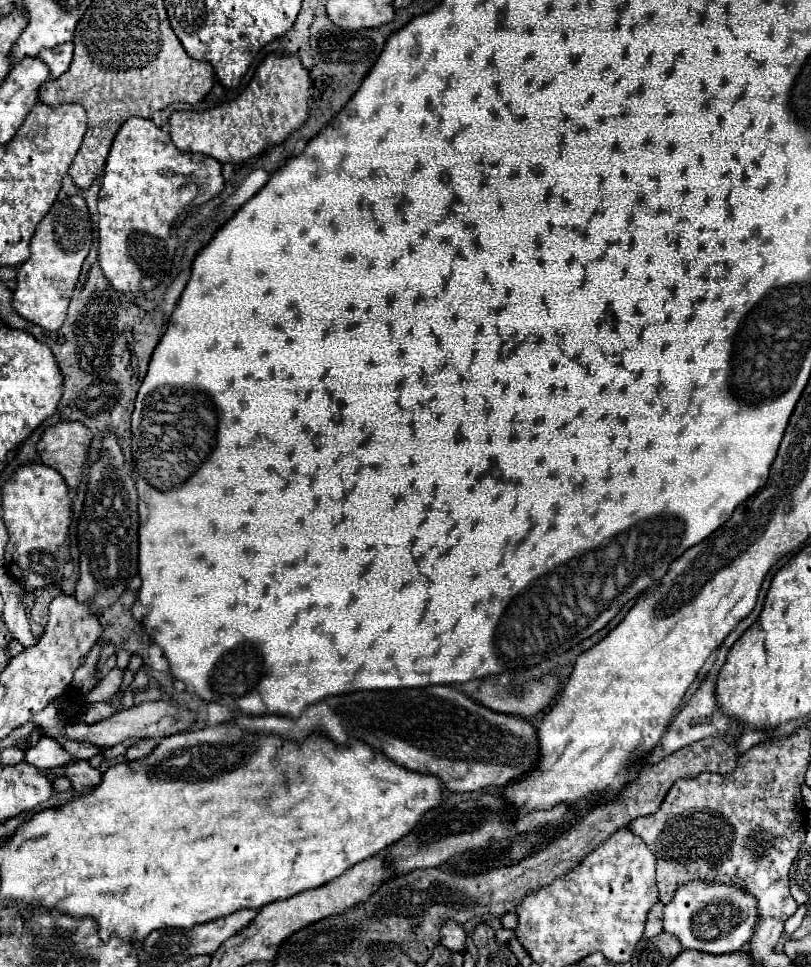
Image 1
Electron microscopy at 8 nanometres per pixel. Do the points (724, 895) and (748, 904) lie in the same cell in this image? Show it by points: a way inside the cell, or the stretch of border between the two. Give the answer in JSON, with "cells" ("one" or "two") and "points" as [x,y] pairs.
{"cells":"one","points":[[736,898]]}

